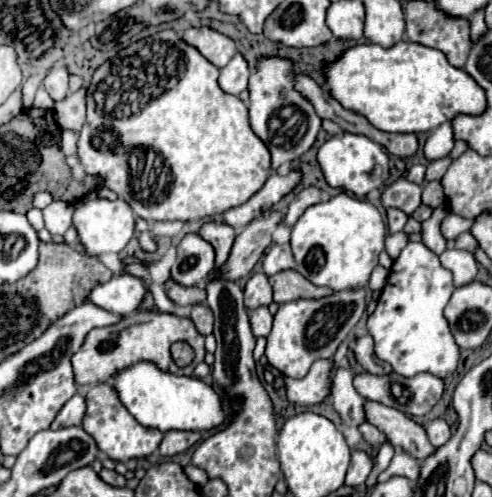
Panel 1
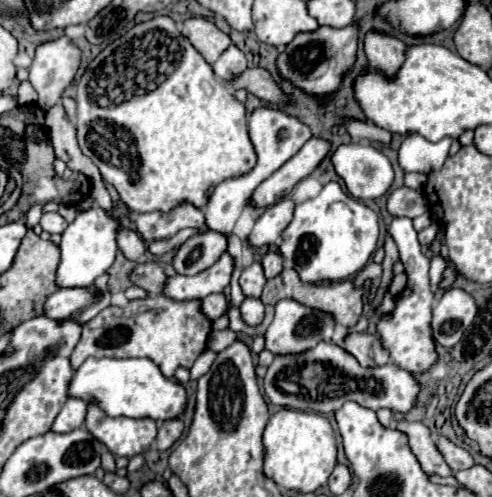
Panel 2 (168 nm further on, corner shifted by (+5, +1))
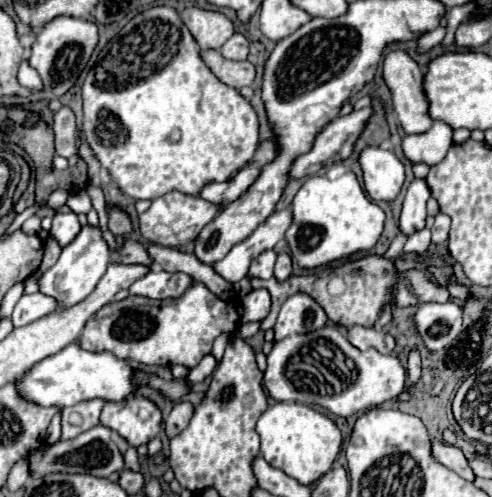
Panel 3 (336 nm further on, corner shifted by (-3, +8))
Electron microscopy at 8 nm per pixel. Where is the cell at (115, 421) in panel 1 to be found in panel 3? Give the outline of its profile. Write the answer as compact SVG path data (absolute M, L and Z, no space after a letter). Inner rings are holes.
M134 394L128 396L128 400L106 402L100 420L104 426L126 438L130 446L140 446L158 436L162 414L150 398Z

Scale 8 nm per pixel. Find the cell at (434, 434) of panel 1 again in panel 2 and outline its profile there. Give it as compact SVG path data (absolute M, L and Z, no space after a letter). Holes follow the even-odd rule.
M444 435L438 437L436 447L438 447L438 451L444 455L444 459L446 459L446 463L452 467L452 471L468 469L468 467L474 465L472 455L470 455L466 449L454 445L454 443L452 443L448 437L444 437Z

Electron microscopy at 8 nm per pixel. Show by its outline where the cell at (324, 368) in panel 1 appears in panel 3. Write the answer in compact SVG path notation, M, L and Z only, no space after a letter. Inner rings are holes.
M324 326L318 328L316 332L306 332L306 334L296 334L288 336L284 340L274 342L272 352L266 356L268 358L268 368L264 372L264 390L268 392L270 398L276 402L300 402L308 406L320 406L334 416L350 418L356 414L364 414L366 410L384 404L386 400L396 398L404 390L406 382L406 370L394 356L386 356L376 352L374 348L368 350L358 350L352 346L336 326Z

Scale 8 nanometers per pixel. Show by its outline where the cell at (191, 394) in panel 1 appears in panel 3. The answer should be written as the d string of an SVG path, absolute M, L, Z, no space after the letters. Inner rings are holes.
M72 342L68 348L60 350L54 356L48 356L40 360L40 364L34 364L28 372L22 374L22 378L16 380L16 392L38 406L74 406L84 400L124 400L130 394L136 392L136 386L130 380L132 366L126 360L118 360L110 352L88 352L82 350L76 342Z

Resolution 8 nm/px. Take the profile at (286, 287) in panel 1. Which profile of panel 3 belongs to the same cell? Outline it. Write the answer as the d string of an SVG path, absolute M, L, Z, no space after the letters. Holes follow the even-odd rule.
M368 254L362 258L354 258L348 260L340 266L330 266L318 274L308 274L308 276L290 276L286 282L278 282L276 278L270 280L260 280L260 278L250 278L252 288L268 288L268 292L272 294L272 312L270 316L262 322L262 330L270 330L277 320L280 310L280 294L282 298L292 296L294 292L304 292L308 296L312 296L328 314L328 318L338 324L338 326L374 326L374 322L378 320L380 312L390 308L392 304L398 304L400 308L404 306L412 306L412 304L420 304L420 302L448 302L450 294L446 286L436 286L430 282L430 278L422 272L422 270L408 270L408 280L406 276L402 276L396 268L394 262L378 256L378 254ZM332 276L340 276L346 284L346 290L340 296L332 296L328 294L328 282L332 280Z

